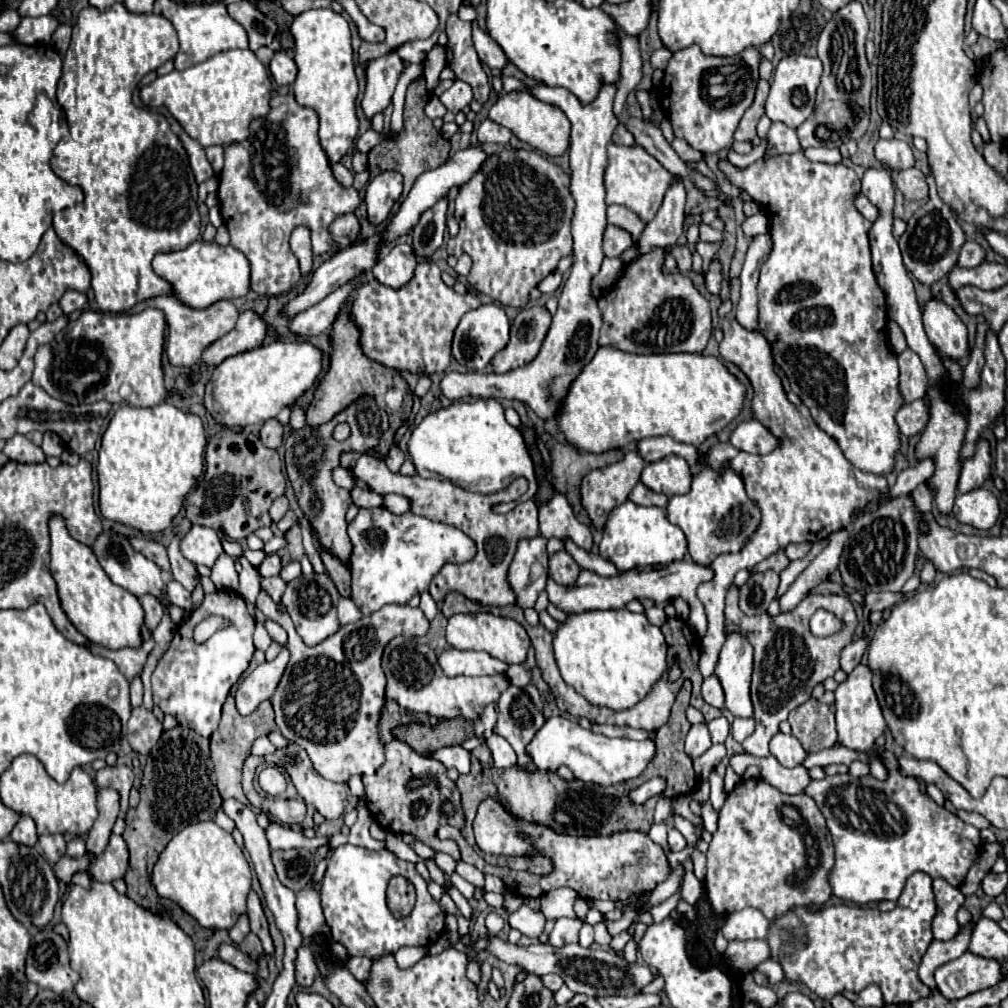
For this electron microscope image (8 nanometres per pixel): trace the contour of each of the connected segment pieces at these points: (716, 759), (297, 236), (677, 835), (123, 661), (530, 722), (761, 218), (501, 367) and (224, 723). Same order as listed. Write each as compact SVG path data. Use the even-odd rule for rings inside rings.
M713 744L701 758L695 758L693 766L695 766L695 772L697 772L699 780L707 780L709 772L721 762L723 756L725 756L725 746L723 744Z
M297 226L291 234L291 250L295 252L299 260L299 270L303 276L313 272L313 252L311 252L311 240L309 240L309 230L305 226Z
M669 828L667 842L669 842L669 848L671 848L673 852L679 852L679 850L683 850L683 848L687 846L687 842L685 842L683 834L681 834L677 828Z
M143 626L143 637L145 642L143 642L143 646L141 646L139 650L123 648L123 650L111 652L111 650L105 650L105 648L101 648L101 646L93 646L93 644L89 644L89 642L87 642L85 646L87 646L93 654L101 654L101 656L105 656L105 658L111 658L111 660L117 664L117 668L123 672L123 676L125 676L127 680L131 680L133 676L137 676L137 674L141 672L141 666L145 666L147 654L149 654L151 648L155 646L153 634L145 626Z
M533 684L525 688L509 686L499 700L499 720L495 732L503 736L517 754L517 768L529 770L533 766L531 756L525 752L529 740L543 726L543 702Z
M757 212L755 216L745 218L741 228L743 228L747 238L753 238L757 234L765 234L765 232L769 232L769 218L767 218L765 212Z
M545 306L519 310L515 320L511 322L509 344L501 352L497 352L495 358L491 360L493 372L505 374L513 368L529 364L537 356L549 332L549 326L551 326L551 314Z
M228 695L222 707L218 729L210 737L210 760L215 766L217 788L219 788L219 794L223 798L231 796L231 798L237 798L237 800L245 802L245 794L241 790L243 764L251 753L253 740L259 738L259 736L267 736L273 730L277 730L277 726L275 726L275 716L273 716L273 708L271 708L269 700L263 702L253 714L241 716L237 712L234 696Z

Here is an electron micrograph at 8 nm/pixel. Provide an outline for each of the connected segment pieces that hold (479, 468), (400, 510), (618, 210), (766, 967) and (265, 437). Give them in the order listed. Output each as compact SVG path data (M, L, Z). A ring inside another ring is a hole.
M493 398L453 402L451 406L425 416L423 422L411 432L409 454L419 474L435 472L455 484L473 484L477 480L507 482L515 478L527 478L529 488L517 502L531 500L537 492L533 462L525 448L523 436L517 428L507 424L503 406Z
M391 494L387 496L387 500L383 500L383 506L389 508L389 512L393 514L405 514L409 510L409 500L399 494Z
M609 206L607 208L607 222L627 230L635 242L639 240L641 232L645 228L645 224L641 222L641 218L635 212L629 212L629 208L621 208L621 206Z
M765 960L765 962L761 962L755 970L767 976L769 986L773 986L773 984L777 984L777 982L783 980L783 970L781 970L779 962L775 962L775 960Z
M271 418L263 424L261 428L261 442L267 446L267 448L279 448L283 444L283 426Z

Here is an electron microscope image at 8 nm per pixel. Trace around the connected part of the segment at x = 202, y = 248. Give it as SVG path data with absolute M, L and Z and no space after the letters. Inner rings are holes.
M195 240L185 250L157 254L153 260L153 270L173 284L175 298L191 308L209 308L219 300L233 300L243 298L249 292L249 260L243 252L233 246L217 246L215 242L201 242Z

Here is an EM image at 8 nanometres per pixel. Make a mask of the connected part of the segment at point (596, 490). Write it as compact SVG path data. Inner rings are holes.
M629 450L623 460L615 462L615 464L609 464L605 468L599 468L599 470L593 470L589 472L585 478L583 478L583 484L581 484L581 496L583 496L583 508L589 512L591 516L591 522L595 528L603 528L609 512L617 506L617 504L623 504L631 492L631 488L639 482L639 476L641 476L641 470L645 468L645 460L639 456L637 450Z

